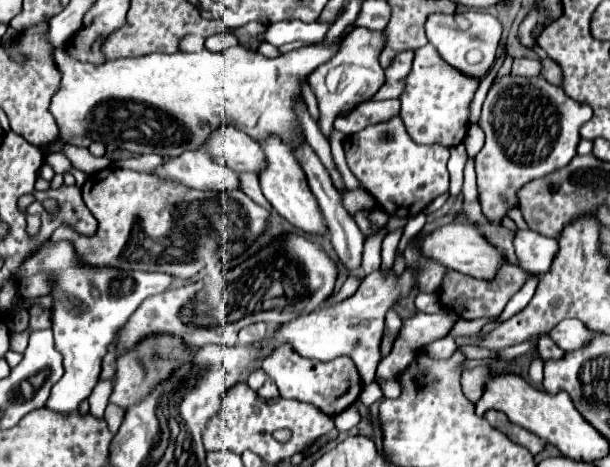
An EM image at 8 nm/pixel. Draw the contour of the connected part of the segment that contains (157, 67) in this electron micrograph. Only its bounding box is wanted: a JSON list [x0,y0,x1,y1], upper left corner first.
[50,44,338,158]

